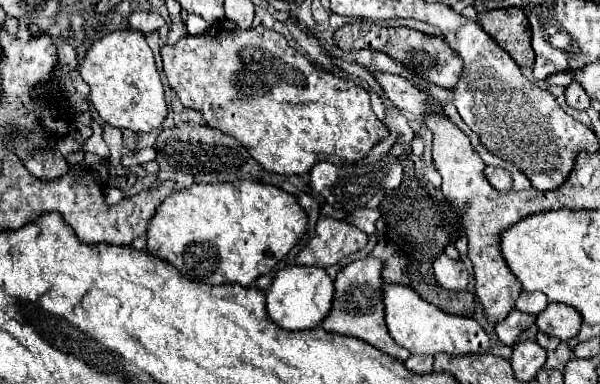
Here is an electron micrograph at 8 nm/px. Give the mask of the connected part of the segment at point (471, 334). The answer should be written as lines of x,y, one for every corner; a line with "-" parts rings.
382,283
382,297
384,297
382,301
384,301
386,325
388,325
392,339
398,345
406,347
410,353
418,353
418,355
436,355
436,353
466,355
466,353
488,351
488,335
472,317
442,313
442,309
436,309
436,305
424,301
408,285

